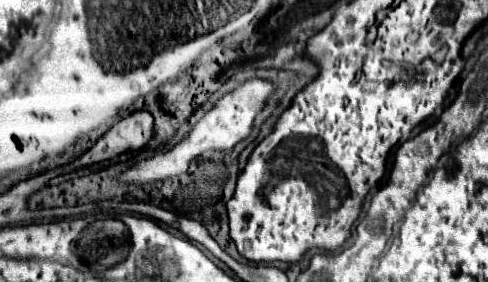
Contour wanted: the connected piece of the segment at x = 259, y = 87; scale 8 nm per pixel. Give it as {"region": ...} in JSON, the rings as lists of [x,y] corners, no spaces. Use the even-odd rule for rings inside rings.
{"region":[[[257,76],[251,80],[245,80],[233,92],[227,92],[223,98],[219,98],[215,102],[215,106],[209,112],[205,112],[205,116],[189,130],[189,134],[183,140],[179,140],[173,148],[169,148],[163,154],[155,154],[151,158],[143,158],[143,160],[135,162],[129,170],[125,170],[119,176],[119,182],[121,184],[151,184],[151,182],[183,176],[183,174],[187,174],[189,164],[195,158],[199,158],[203,152],[209,152],[209,150],[227,152],[227,150],[231,150],[235,144],[239,144],[241,140],[245,140],[253,132],[255,116],[265,108],[267,100],[275,94],[275,90],[277,90],[275,82],[269,82],[269,80],[263,80]]]}

